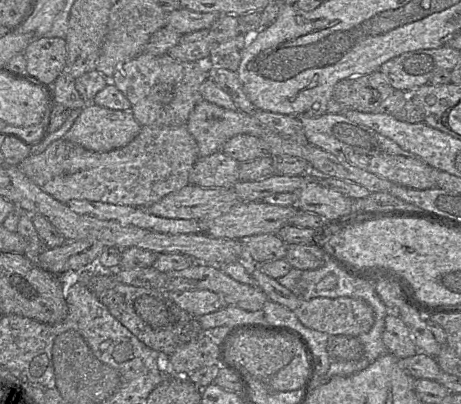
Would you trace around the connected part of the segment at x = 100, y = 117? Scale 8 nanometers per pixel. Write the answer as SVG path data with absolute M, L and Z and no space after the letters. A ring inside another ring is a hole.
M87 103L63 138L89 151L108 152L126 146L141 128L130 111Z

